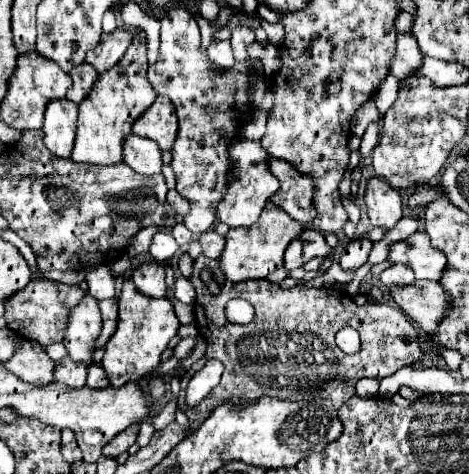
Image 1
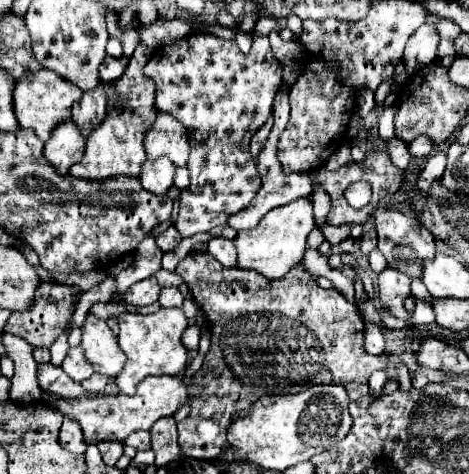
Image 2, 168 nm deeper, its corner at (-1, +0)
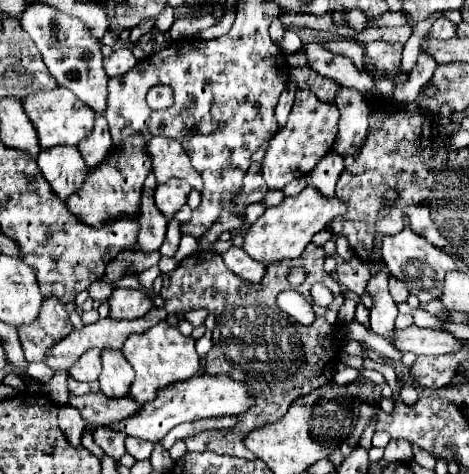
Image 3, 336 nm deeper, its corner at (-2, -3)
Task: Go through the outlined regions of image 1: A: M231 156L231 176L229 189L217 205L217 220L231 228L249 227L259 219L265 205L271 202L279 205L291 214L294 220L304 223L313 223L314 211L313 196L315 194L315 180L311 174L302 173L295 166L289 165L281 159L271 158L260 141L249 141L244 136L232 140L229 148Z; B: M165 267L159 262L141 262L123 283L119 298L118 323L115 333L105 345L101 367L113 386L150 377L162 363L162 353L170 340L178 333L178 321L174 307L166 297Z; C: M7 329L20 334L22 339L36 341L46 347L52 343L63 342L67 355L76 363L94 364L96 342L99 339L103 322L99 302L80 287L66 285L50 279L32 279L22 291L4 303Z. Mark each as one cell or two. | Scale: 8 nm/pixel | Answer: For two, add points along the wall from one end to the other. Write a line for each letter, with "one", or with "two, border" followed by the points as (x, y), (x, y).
A: two, border (271, 158), (268, 163), (269, 169), (279, 182), (279, 189), (271, 197), (271, 201)
B: two, border (129, 275), (132, 286), (137, 291), (146, 296), (165, 297)
C: two, border (87, 295), (70, 311), (63, 341)

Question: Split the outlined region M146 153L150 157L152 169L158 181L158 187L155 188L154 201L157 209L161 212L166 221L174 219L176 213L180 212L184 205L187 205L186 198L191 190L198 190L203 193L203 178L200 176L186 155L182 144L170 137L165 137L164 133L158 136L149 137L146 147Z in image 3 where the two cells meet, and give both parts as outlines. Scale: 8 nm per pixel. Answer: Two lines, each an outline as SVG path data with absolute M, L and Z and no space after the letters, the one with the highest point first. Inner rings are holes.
M164 133L149 137L146 153L150 157L152 169L158 184L181 179L192 185L193 190L203 193L203 178L200 176L186 155L182 144Z
M171 179L170 182L159 184L155 188L154 201L166 221L174 219L176 213L187 205L186 198L191 190L192 185L181 179Z

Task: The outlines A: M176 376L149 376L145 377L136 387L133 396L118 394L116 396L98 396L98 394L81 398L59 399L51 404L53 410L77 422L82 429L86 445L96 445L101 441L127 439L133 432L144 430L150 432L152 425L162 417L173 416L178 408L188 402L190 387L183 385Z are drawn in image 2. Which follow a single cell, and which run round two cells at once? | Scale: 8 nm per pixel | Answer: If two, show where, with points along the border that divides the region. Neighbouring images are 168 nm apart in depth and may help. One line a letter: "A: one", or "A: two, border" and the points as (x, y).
A: one

